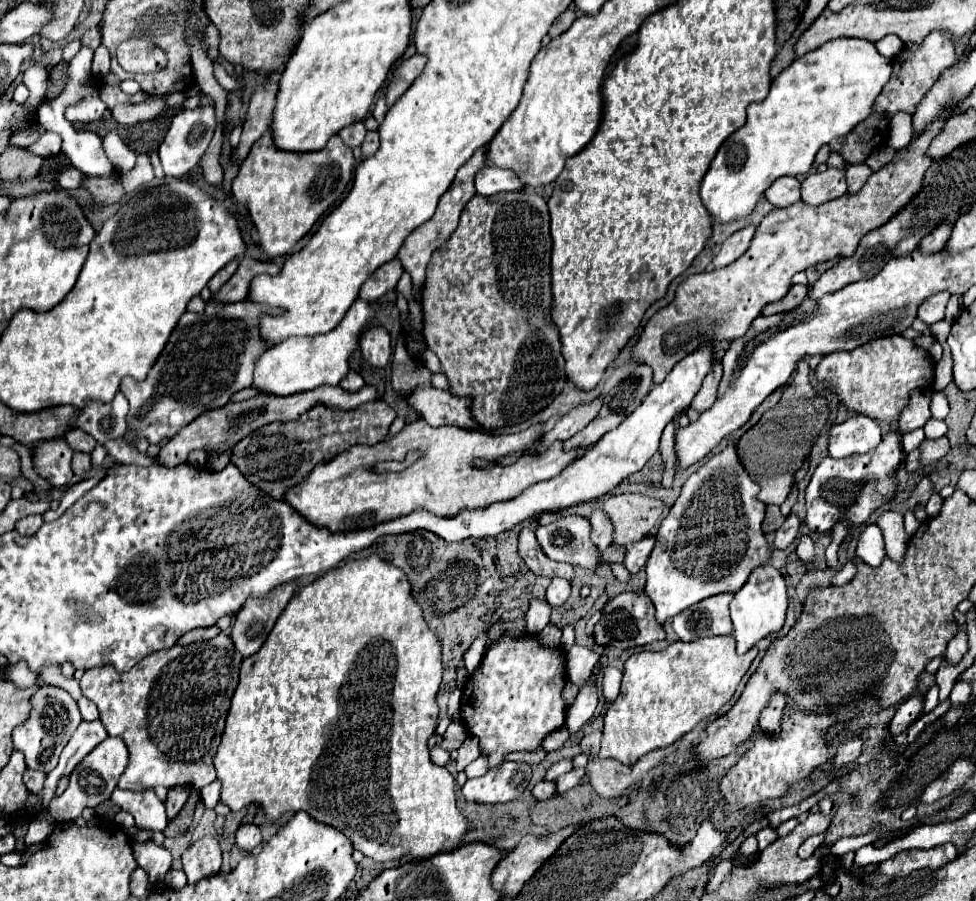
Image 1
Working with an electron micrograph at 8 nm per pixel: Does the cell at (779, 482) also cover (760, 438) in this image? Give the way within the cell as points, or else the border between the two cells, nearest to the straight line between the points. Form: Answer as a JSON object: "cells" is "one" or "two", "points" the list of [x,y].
{"cells":"one","points":[[773,460]]}

